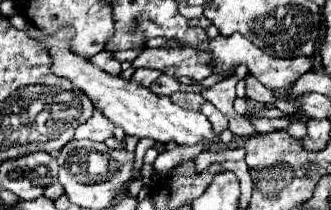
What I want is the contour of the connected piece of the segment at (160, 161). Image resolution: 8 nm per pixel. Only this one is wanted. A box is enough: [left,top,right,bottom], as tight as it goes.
[153,144,206,172]

